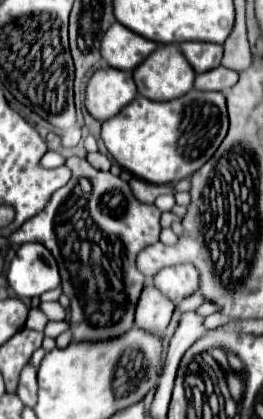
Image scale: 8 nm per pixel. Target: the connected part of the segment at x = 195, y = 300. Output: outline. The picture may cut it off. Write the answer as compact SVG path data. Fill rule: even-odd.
M196 292L196 294L188 296L188 298L184 298L184 300L178 304L178 308L180 308L180 312L188 312L188 310L196 310L200 304L204 304L204 298L200 296L200 292Z

